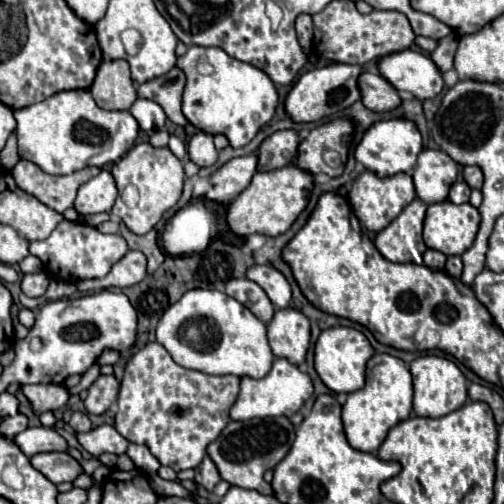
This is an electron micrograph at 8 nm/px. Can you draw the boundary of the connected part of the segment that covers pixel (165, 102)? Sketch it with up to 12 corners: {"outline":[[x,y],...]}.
{"outline":[[175,66],[141,84],[139,98],[157,102],[173,124],[185,126],[185,74]]}

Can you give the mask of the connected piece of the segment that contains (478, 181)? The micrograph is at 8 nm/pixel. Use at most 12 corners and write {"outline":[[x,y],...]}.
{"outline":[[465,166],[463,178],[471,188],[483,186],[479,166]]}

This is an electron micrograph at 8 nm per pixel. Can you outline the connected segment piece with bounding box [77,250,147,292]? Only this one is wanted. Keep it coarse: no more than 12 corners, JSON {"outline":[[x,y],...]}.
{"outline":[[129,250],[99,280],[81,280],[81,292],[127,288],[147,274],[147,258]]}

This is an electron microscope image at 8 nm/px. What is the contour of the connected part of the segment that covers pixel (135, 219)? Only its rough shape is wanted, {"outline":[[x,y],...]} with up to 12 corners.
{"outline":[[135,144],[111,170],[119,192],[139,188],[135,208],[111,214],[147,234],[177,204],[183,164],[169,146]]}

